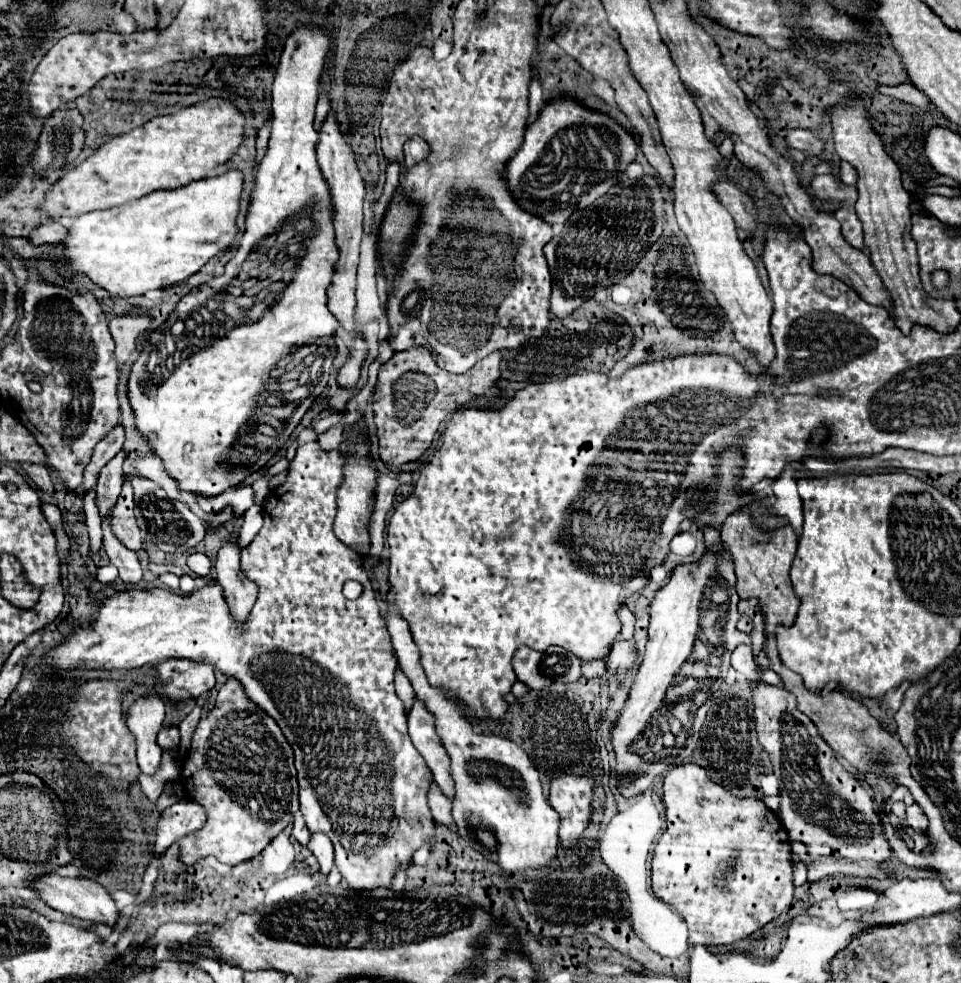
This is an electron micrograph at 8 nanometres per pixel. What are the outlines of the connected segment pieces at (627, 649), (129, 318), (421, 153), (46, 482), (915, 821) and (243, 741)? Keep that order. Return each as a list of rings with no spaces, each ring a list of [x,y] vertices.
[[[619,641],[615,643],[615,647],[609,653],[607,665],[615,667],[615,673],[627,673],[627,669],[631,667],[631,663],[635,661],[635,647],[629,641]]]
[[[125,315],[125,317],[113,317],[109,321],[109,331],[115,339],[115,355],[133,355],[135,351],[135,339],[145,335],[149,329],[151,319],[145,315]]]
[[[411,137],[405,143],[405,165],[407,167],[413,167],[421,159],[425,159],[427,155],[429,155],[429,145],[421,137]]]
[[[21,463],[25,475],[43,491],[51,493],[53,491],[53,485],[51,485],[51,477],[49,477],[49,471],[43,467],[43,465],[35,465],[35,463]]]
[[[915,803],[911,807],[907,807],[907,821],[911,827],[923,827],[923,829],[927,827],[927,817],[919,809],[919,805],[915,805]]]
[[[227,677],[225,685],[221,685],[219,689],[213,711],[207,717],[199,719],[191,739],[191,749],[181,763],[179,775],[187,795],[195,803],[203,805],[207,813],[207,821],[199,831],[193,831],[177,841],[179,861],[183,865],[193,865],[207,855],[213,855],[215,859],[231,867],[249,861],[259,855],[271,843],[271,839],[293,821],[293,813],[299,809],[299,785],[293,765],[293,749],[275,719],[263,713],[263,709],[259,709],[259,705],[255,705],[247,697],[247,693],[243,693],[243,685],[239,685],[235,677]]]

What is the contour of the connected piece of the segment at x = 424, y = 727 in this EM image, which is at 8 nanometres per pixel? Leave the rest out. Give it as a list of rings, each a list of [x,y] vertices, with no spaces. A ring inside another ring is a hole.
[[[415,701],[407,719],[409,719],[409,737],[415,749],[423,755],[425,763],[429,765],[435,783],[443,789],[443,793],[449,799],[453,799],[453,779],[449,775],[449,759],[435,733],[431,713],[425,709],[425,705],[419,705],[419,701]]]

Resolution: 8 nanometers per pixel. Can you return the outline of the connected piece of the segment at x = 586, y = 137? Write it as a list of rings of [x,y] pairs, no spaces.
[[[555,99],[543,107],[537,121],[527,127],[525,141],[515,153],[515,157],[507,163],[507,183],[515,197],[515,201],[529,213],[537,215],[549,225],[565,223],[575,209],[585,209],[595,199],[605,195],[613,185],[617,185],[617,177],[623,169],[635,159],[637,141],[611,117],[589,111],[581,107],[575,99]]]

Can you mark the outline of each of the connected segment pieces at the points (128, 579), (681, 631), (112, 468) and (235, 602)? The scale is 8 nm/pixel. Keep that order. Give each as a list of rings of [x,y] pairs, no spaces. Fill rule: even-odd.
[[[111,517],[105,521],[103,525],[103,547],[109,555],[109,561],[119,569],[119,577],[125,583],[139,583],[143,579],[143,569],[141,563],[137,559],[137,555],[129,549],[125,549],[125,545],[119,545],[111,533]]]
[[[725,549],[721,551],[719,557],[705,553],[699,563],[675,567],[671,581],[657,591],[651,603],[647,649],[639,665],[637,677],[631,685],[625,707],[619,711],[611,731],[611,745],[617,759],[617,765],[615,765],[617,789],[625,797],[635,797],[649,791],[653,787],[655,777],[659,777],[671,765],[677,765],[679,761],[689,759],[695,749],[695,743],[699,739],[699,729],[705,721],[707,709],[699,707],[697,711],[691,711],[687,717],[679,719],[673,715],[671,709],[665,707],[663,697],[665,697],[667,685],[671,685],[671,677],[675,677],[675,673],[679,671],[679,665],[687,661],[687,657],[695,647],[695,639],[699,633],[699,609],[701,609],[699,605],[701,605],[705,587],[713,579],[721,579],[725,581],[725,585],[731,585],[731,577],[735,577],[735,573]]]
[[[117,453],[99,473],[99,483],[95,487],[95,503],[97,503],[97,509],[99,509],[99,515],[101,515],[101,521],[105,517],[111,515],[111,509],[115,507],[115,501],[119,499],[119,493],[121,493],[121,465],[125,461],[125,453]]]
[[[223,543],[215,561],[215,581],[223,589],[223,599],[229,605],[231,617],[243,623],[247,621],[251,605],[257,599],[257,585],[251,583],[239,569],[239,555],[239,545]]]

